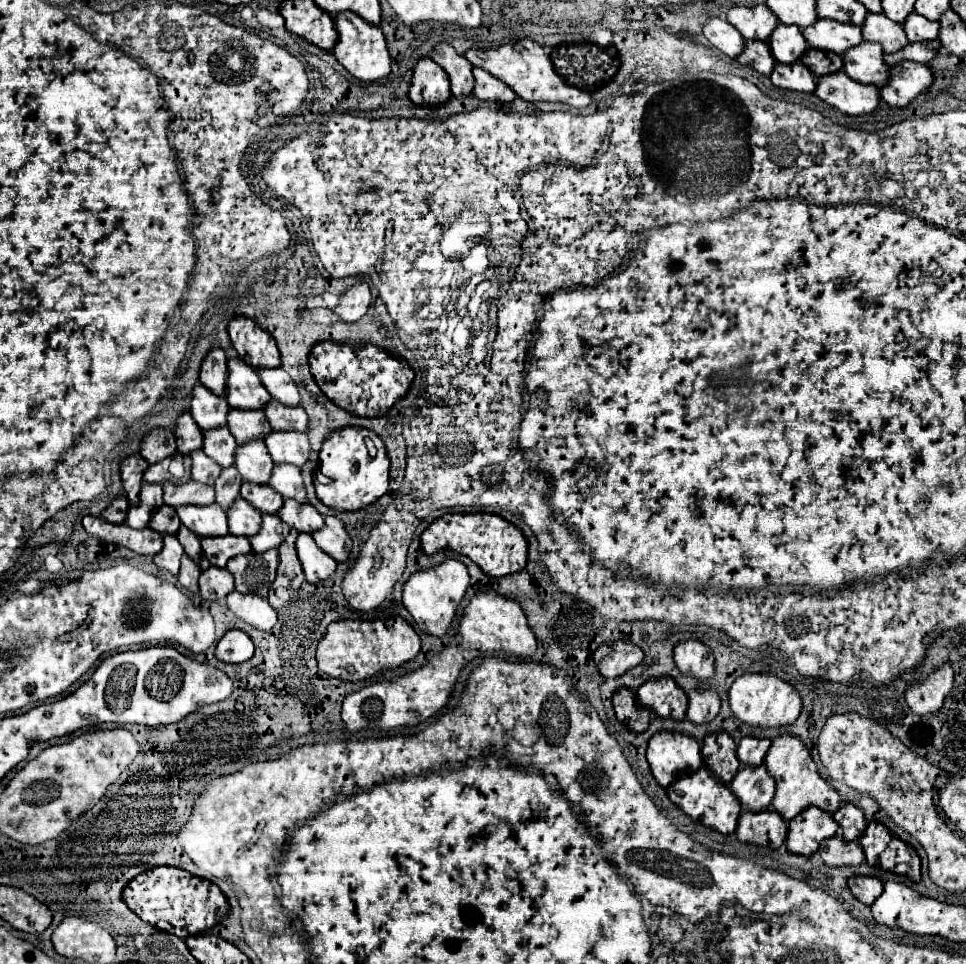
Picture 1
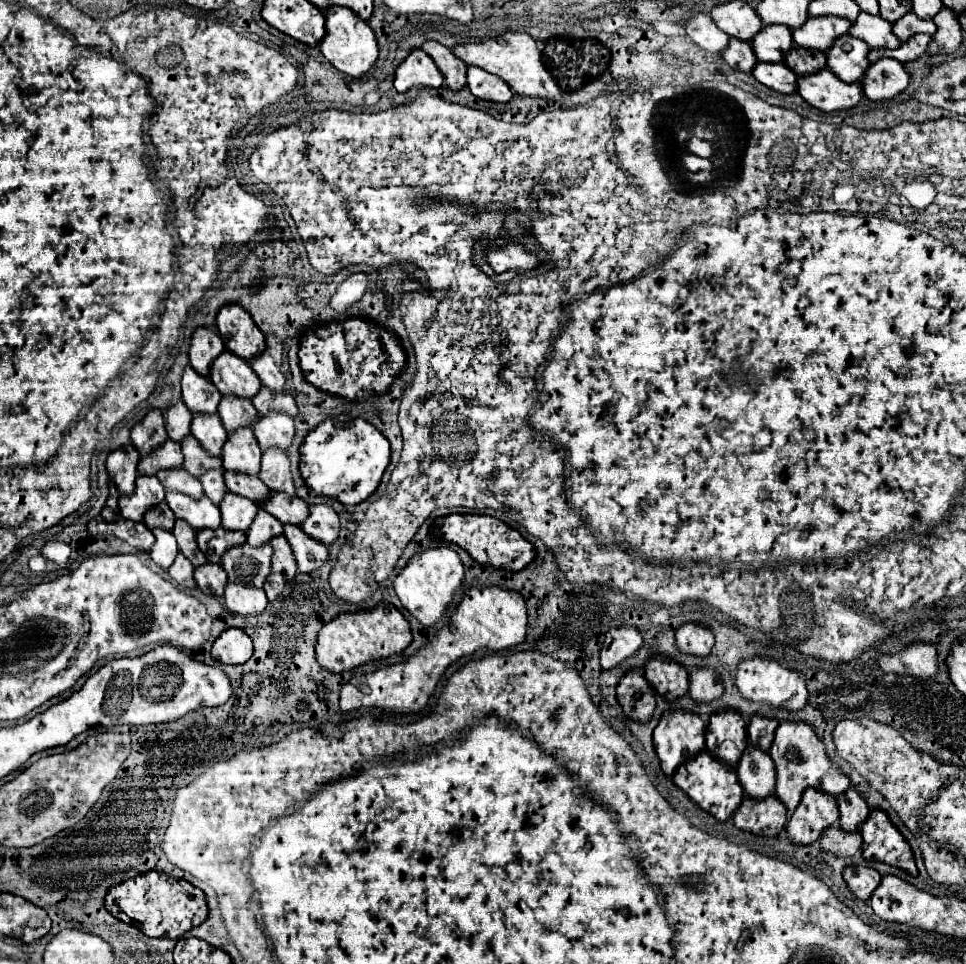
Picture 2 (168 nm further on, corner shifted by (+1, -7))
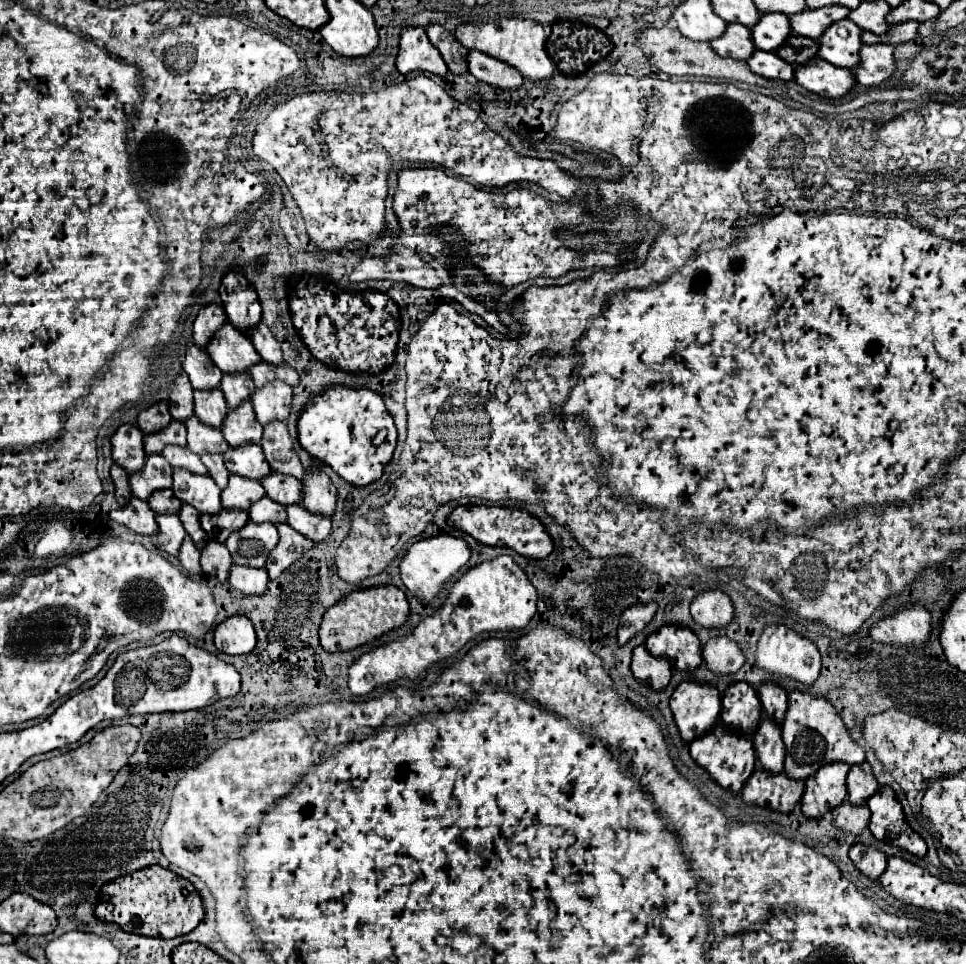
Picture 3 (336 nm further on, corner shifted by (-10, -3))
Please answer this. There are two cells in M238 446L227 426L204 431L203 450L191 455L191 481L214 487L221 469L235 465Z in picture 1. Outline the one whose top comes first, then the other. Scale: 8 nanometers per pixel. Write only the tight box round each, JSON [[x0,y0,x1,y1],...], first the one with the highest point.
[[204,426,238,469],[191,450,221,487]]

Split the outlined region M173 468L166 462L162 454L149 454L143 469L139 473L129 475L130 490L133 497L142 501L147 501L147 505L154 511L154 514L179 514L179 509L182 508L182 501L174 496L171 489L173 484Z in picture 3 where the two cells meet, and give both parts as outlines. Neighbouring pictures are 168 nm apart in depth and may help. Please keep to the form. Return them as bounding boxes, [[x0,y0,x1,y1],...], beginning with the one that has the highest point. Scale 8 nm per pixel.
[[129,454,173,501],[147,488,182,514]]

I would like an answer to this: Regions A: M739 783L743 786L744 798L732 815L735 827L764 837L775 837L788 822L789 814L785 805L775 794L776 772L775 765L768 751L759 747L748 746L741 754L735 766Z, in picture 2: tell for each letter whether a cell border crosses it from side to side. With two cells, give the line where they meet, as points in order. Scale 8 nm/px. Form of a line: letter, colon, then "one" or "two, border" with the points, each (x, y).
A: two, border (774, 794), (761, 798), (744, 796)

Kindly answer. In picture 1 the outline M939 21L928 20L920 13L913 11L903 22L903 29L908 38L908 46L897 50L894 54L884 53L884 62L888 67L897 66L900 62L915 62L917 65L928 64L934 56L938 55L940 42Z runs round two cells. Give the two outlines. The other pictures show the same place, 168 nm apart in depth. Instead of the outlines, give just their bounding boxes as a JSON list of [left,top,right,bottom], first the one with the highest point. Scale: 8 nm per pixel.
[[903,11,939,43],[884,39,940,67]]

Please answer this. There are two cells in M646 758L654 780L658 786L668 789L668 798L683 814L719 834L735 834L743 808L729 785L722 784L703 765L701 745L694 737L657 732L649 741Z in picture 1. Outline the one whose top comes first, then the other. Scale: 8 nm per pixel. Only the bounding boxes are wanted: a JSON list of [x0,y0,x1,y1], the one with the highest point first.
[[646,732,703,789],[667,765,743,835]]

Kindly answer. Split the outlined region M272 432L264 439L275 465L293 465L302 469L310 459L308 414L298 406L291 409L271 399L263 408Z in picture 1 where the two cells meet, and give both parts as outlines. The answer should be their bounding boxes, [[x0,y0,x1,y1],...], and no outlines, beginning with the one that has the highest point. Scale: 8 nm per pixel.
[[263,399,309,435],[264,432,311,469]]

